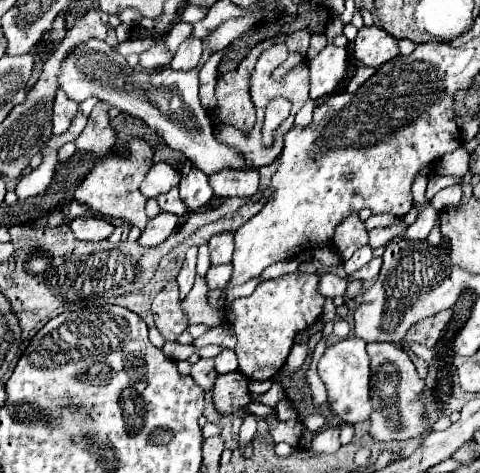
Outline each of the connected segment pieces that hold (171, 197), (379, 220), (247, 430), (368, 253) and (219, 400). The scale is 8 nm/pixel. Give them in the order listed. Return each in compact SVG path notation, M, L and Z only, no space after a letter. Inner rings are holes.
M178 187L170 189L170 191L164 193L164 195L158 195L156 199L158 199L158 205L160 205L162 211L174 213L174 215L178 215L178 217L186 213L186 203L180 199L180 195L178 195Z
M370 215L370 219L366 221L366 229L374 229L374 227L390 227L396 223L396 217L394 215Z
M246 415L244 423L242 423L242 429L240 429L240 437L238 437L238 441L240 441L238 449L240 451L246 449L246 445L252 441L254 433L256 433L256 419L254 419L254 415Z
M364 245L364 247L360 247L360 249L344 263L344 269L346 269L348 275L352 275L352 273L360 271L370 259L372 259L372 249L370 249L368 245Z
M238 373L218 375L212 389L212 403L220 415L234 415L250 403L248 383L238 379Z

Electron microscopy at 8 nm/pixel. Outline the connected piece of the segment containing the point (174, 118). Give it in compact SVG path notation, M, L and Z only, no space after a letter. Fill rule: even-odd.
M88 39L66 55L58 73L58 83L60 89L78 103L88 97L98 97L122 113L142 119L164 139L168 147L182 151L206 175L212 175L224 167L246 167L238 151L218 143L212 135L212 123L198 99L198 69L186 73L174 69L156 69L152 73L138 71L132 69L126 59L104 41Z

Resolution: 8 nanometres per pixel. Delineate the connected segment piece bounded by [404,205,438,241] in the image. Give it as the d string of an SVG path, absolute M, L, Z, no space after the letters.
M428 205L428 207L418 215L418 219L414 221L414 225L406 229L404 239L406 239L406 241L424 241L424 239L428 237L428 233L432 231L432 227L436 225L436 221L438 221L438 211L436 211L432 205Z

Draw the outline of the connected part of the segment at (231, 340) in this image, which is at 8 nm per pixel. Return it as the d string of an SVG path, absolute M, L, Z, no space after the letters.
M222 323L218 327L212 327L208 329L200 339L194 339L192 347L194 349L202 349L206 345L222 345L222 347L228 347L228 349L234 349L236 345L236 337L234 337L234 331L230 325Z

